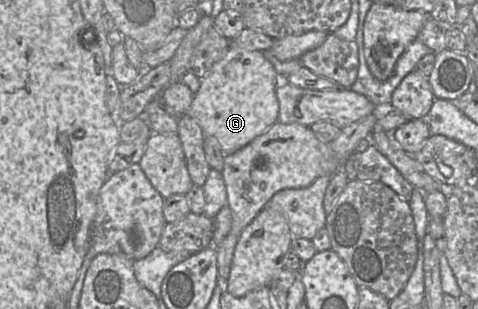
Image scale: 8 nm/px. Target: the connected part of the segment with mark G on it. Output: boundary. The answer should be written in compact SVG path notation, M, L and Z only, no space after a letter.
M229 47L224 57L201 78L189 111L205 136L214 136L225 155L241 149L279 120L276 88L281 83L272 63L262 51Z

